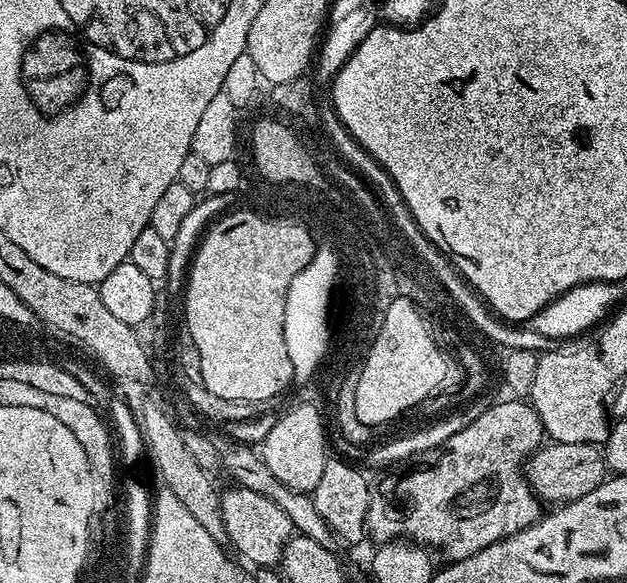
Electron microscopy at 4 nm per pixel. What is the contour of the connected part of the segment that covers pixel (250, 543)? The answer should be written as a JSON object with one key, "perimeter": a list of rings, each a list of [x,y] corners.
{"perimeter":[[[235,484],[233,488],[227,493],[225,490],[220,497],[226,541],[234,544],[235,551],[233,550],[233,552],[243,562],[251,561],[254,567],[277,566],[281,562],[284,547],[295,532],[294,525],[288,519],[288,515],[284,515],[284,511],[280,511],[280,507],[276,507],[276,503],[272,503],[272,499],[251,489],[245,489],[240,484]]]}

